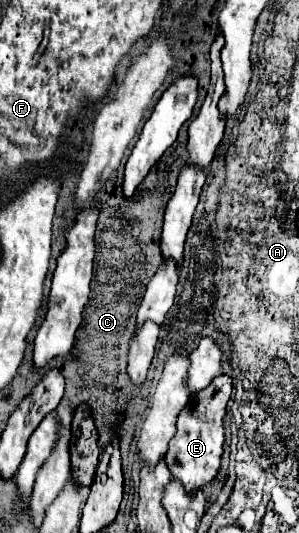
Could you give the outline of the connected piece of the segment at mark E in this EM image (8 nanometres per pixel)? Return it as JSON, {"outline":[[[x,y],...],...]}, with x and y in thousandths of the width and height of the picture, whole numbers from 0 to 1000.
{"outline":[[[736,702],[709,713],[696,728],[662,735],[622,765],[595,780],[595,811],[569,826],[569,841],[548,856],[555,874],[569,878],[569,889],[582,901],[595,901],[622,927],[649,927],[682,908],[709,904],[736,882],[736,856],[742,856],[742,833],[749,833],[749,799],[742,784],[756,777],[756,758],[776,739],[776,709]]]}

